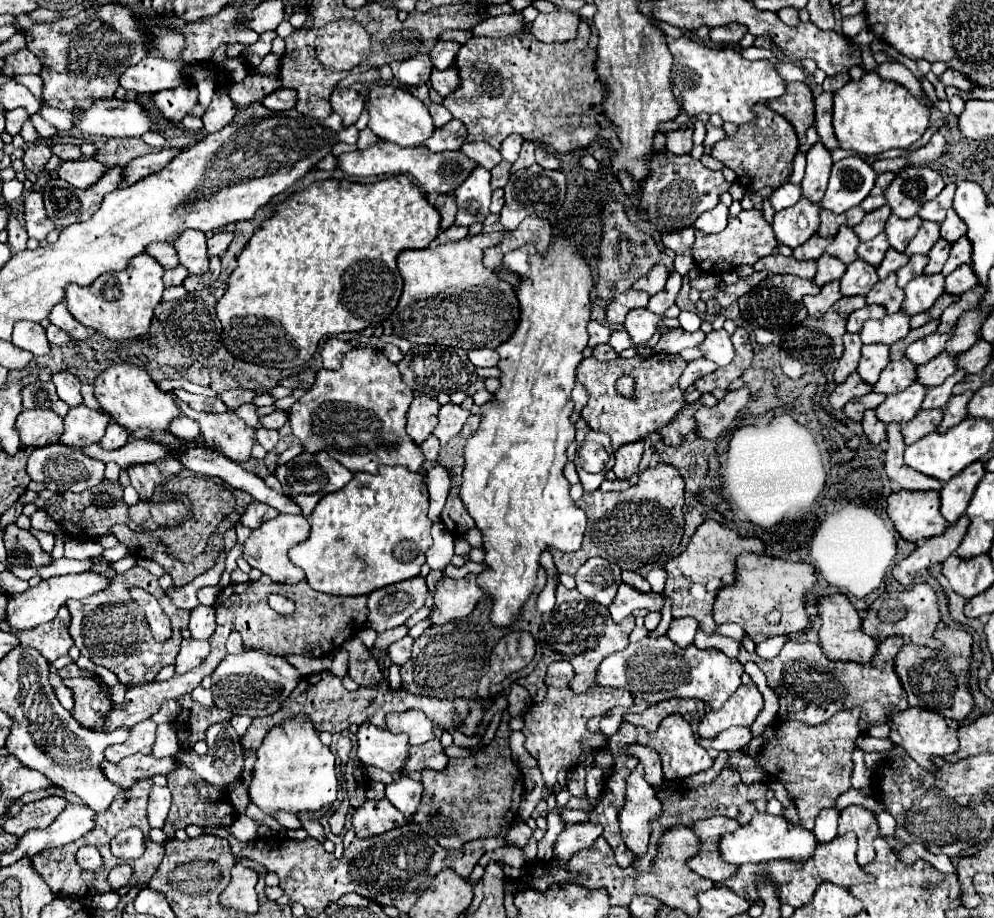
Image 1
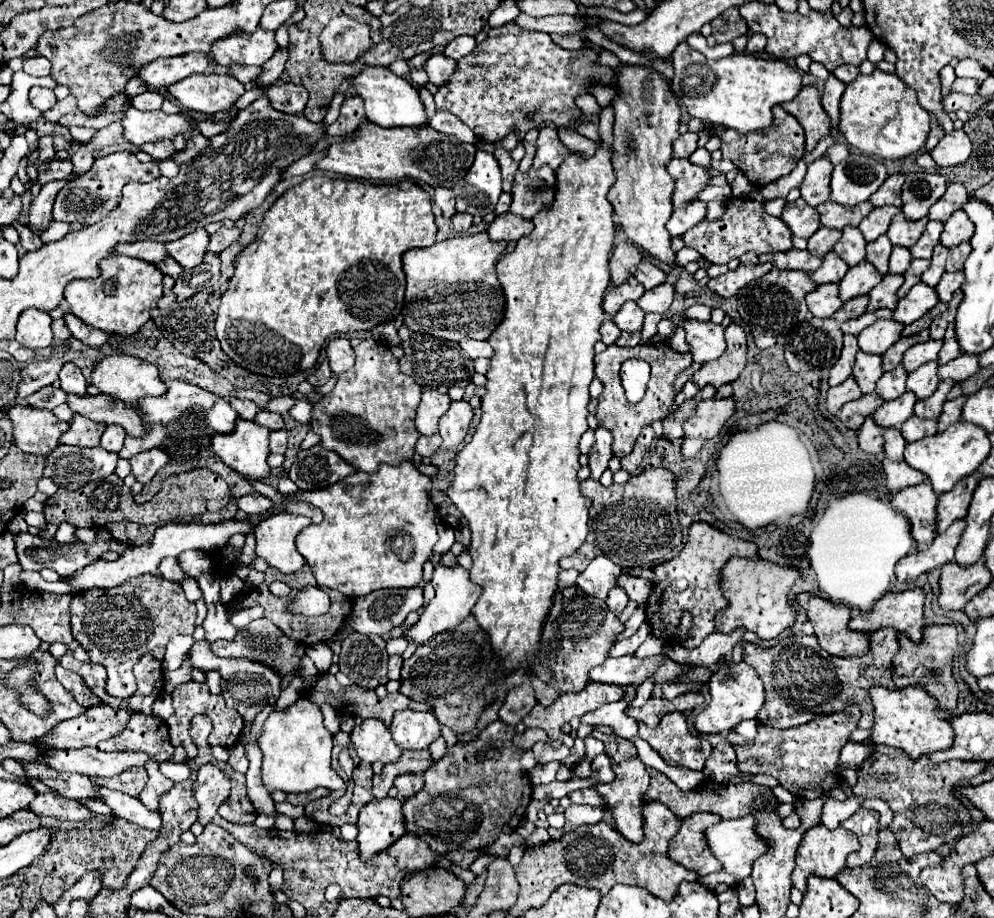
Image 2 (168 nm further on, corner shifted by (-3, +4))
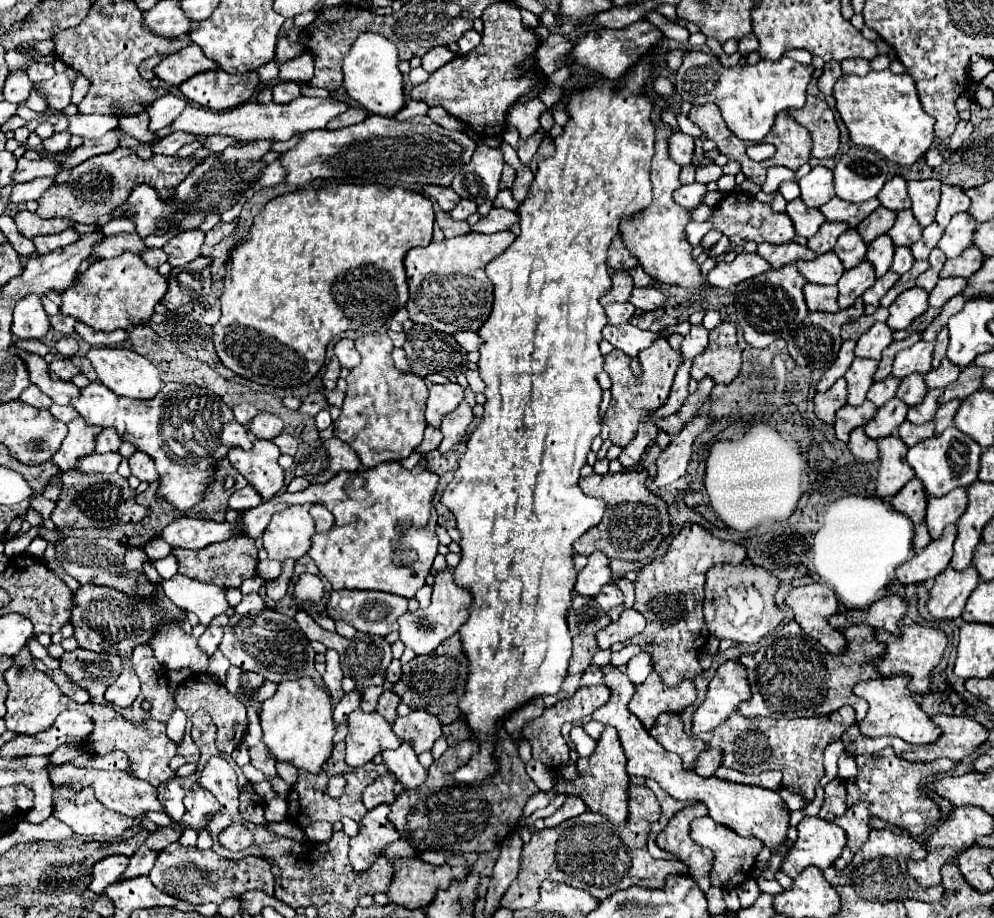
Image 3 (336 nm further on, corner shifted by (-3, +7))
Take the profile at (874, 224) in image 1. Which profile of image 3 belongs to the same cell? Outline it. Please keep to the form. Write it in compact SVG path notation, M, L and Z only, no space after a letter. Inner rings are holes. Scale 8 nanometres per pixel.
M879 207L879 209L875 209L875 213L871 213L867 219L863 219L863 221L859 223L857 231L861 233L863 241L869 243L869 241L873 241L875 237L887 233L887 231L893 227L895 217L897 217L895 211L891 211L891 209L887 209L887 207Z

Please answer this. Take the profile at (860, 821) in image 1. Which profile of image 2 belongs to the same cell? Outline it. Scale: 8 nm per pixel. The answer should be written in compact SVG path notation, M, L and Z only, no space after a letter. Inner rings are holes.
M859 808L851 818L847 818L843 824L843 828L851 830L857 838L859 838L859 850L851 854L851 858L847 858L847 866L855 868L859 864L867 864L867 860L871 860L871 856L875 854L877 848L877 832L879 832L879 812L875 810L865 810Z

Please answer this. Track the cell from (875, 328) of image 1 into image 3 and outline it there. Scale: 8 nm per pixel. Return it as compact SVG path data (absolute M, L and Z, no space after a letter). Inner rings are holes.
M875 323L869 331L865 331L855 347L857 357L869 357L869 359L881 359L881 353L885 347L893 343L893 331L887 323Z

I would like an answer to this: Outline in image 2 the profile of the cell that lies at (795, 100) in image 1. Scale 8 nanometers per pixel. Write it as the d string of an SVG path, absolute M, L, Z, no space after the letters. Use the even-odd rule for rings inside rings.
M805 86L799 92L799 96L795 96L795 100L781 104L781 106L785 112L793 114L799 120L799 124L805 128L807 152L811 152L823 136L831 134L831 120L825 114L819 92L813 86Z

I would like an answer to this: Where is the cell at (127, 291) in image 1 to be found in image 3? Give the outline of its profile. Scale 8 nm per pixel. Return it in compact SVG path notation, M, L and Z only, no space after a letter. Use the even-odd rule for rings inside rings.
M123 253L115 259L101 259L91 263L87 271L79 275L79 283L63 293L61 313L71 315L73 319L99 331L131 331L153 315L155 305L163 299L165 293L167 281L157 273L157 269L149 267L139 255Z

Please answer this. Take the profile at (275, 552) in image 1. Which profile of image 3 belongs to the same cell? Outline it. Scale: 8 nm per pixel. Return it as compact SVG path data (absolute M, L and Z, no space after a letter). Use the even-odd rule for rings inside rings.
M309 503L293 505L271 517L271 523L263 531L263 547L269 559L285 561L307 555L311 535L315 533L309 507Z

